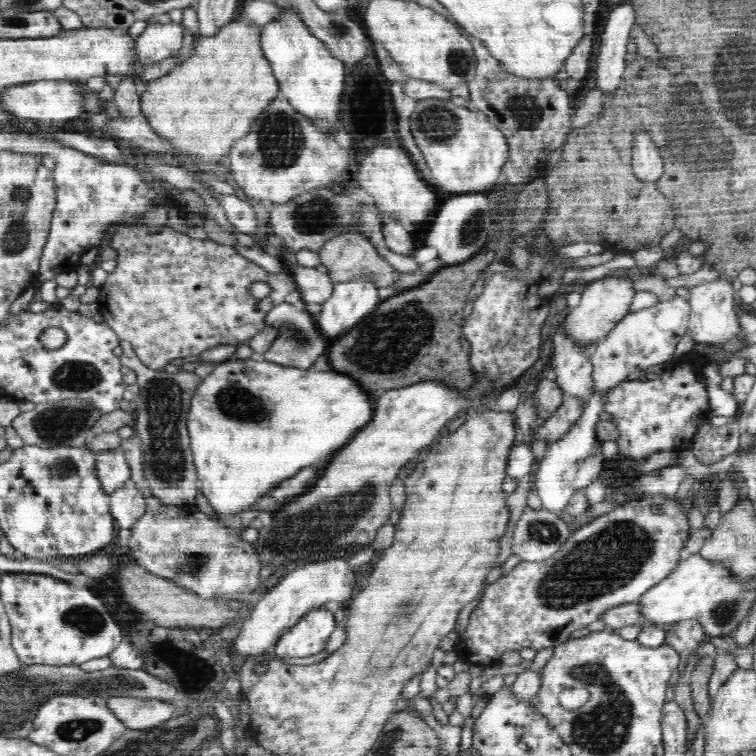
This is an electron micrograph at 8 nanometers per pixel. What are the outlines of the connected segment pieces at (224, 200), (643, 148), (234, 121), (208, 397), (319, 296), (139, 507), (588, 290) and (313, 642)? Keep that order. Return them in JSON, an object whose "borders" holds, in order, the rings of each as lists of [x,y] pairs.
{"borders":[[[[215,193],[213,197],[224,207],[228,221],[239,231],[247,235],[258,234],[257,218],[253,206],[236,195]]],[[[636,130],[633,135],[632,170],[642,181],[656,183],[663,173],[663,158],[659,148],[648,131]]],[[[256,23],[225,24],[214,36],[200,37],[184,62],[146,84],[141,113],[159,136],[172,143],[177,150],[174,159],[182,159],[179,165],[227,163],[236,140],[248,134],[255,119],[280,97],[279,83],[260,47],[260,34],[262,26]]],[[[250,357],[217,363],[214,371],[203,378],[196,389],[187,420],[193,461],[200,482],[198,491],[218,514],[244,512],[305,466],[324,464],[326,458],[348,444],[372,420],[372,416],[374,408],[370,396],[352,377],[332,369],[316,372],[314,368],[303,370],[266,359],[257,362]]],[[[300,265],[292,266],[290,271],[295,287],[301,294],[301,304],[308,302],[322,304],[330,298],[335,283],[328,274],[318,271],[316,268]]],[[[130,480],[111,492],[110,510],[118,529],[132,528],[146,512],[146,498]]],[[[632,271],[632,274],[627,277],[614,277],[606,276],[598,280],[593,280],[591,283],[582,284],[580,289],[582,291],[581,301],[579,305],[568,312],[568,318],[566,318],[566,334],[571,334],[572,337],[576,337],[578,341],[594,341],[599,340],[608,334],[628,313],[631,312],[630,305],[632,304],[635,296],[636,289],[634,289],[634,281],[632,281],[633,273],[638,271]]],[[[321,607],[306,613],[285,633],[274,647],[276,656],[294,658],[312,656],[325,650],[330,635],[337,626],[334,613]]]]}

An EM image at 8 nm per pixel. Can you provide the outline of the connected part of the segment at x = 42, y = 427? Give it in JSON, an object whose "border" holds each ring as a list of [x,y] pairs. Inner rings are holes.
{"border":[[[59,400],[58,402],[43,402],[37,404],[33,410],[21,412],[11,425],[24,439],[26,445],[81,447],[86,445],[88,440],[92,440],[94,434],[91,428],[101,415],[100,411],[88,401]]]}

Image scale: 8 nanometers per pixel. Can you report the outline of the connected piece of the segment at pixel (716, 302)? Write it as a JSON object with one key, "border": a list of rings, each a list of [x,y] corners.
{"border":[[[718,278],[716,281],[701,282],[690,290],[690,314],[687,333],[696,342],[724,342],[732,341],[732,338],[741,338],[739,322],[737,322],[738,310],[734,300],[734,290],[730,278]]]}

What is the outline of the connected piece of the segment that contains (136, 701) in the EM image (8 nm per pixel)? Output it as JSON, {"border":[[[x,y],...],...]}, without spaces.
{"border":[[[110,697],[107,703],[113,712],[116,710],[115,716],[132,730],[158,726],[181,712],[168,702],[136,697]]]}

